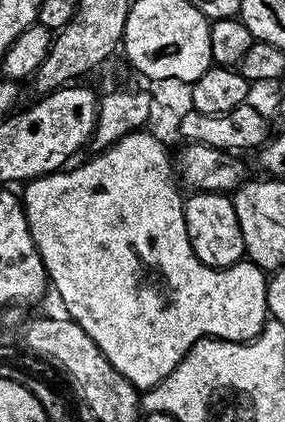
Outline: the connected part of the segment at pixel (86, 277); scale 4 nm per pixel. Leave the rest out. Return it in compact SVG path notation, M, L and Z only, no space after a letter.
M147 131L130 133L127 137L121 137L116 144L109 149L103 149L91 161L86 161L83 165L78 165L74 170L70 167L63 168L57 173L48 173L45 177L36 177L33 181L25 182L21 190L20 200L22 210L26 212L26 222L30 228L30 234L34 240L34 245L38 249L38 254L42 257L42 262L46 268L46 275L52 289L58 292L58 297L62 300L65 316L70 317L104 351L108 363L128 379L134 388L139 391L151 389L156 383L160 383L166 376L174 370L176 363L184 359L184 355L190 348L204 337L219 337L221 341L251 341L253 337L258 337L260 331L268 320L268 310L266 308L266 282L267 274L259 265L252 264L249 259L238 262L236 268L213 269L200 259L196 259L196 251L192 251L192 243L188 243L188 231L184 223L183 194L178 194L179 182L176 180L176 169L170 166L170 149L165 144L156 140Z

